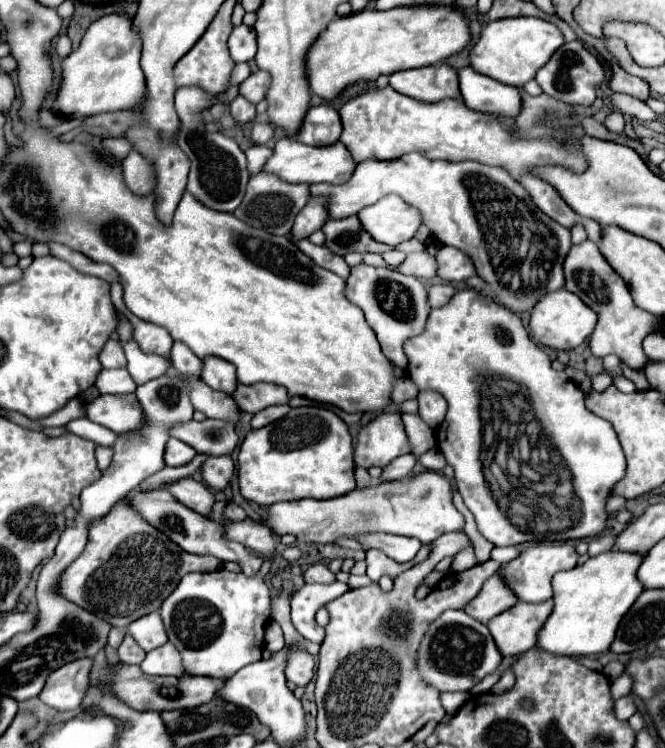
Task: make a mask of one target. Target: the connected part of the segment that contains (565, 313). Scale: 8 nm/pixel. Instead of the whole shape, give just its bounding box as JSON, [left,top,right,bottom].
[529,289,597,351]

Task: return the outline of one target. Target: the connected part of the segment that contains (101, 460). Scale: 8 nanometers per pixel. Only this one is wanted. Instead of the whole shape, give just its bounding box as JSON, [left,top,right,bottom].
[95,447,113,473]

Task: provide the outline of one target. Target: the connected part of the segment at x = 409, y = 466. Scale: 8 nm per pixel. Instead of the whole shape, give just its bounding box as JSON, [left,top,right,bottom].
[375,455,417,483]

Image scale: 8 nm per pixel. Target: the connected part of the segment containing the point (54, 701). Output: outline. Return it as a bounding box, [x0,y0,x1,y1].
[39,657,93,711]

